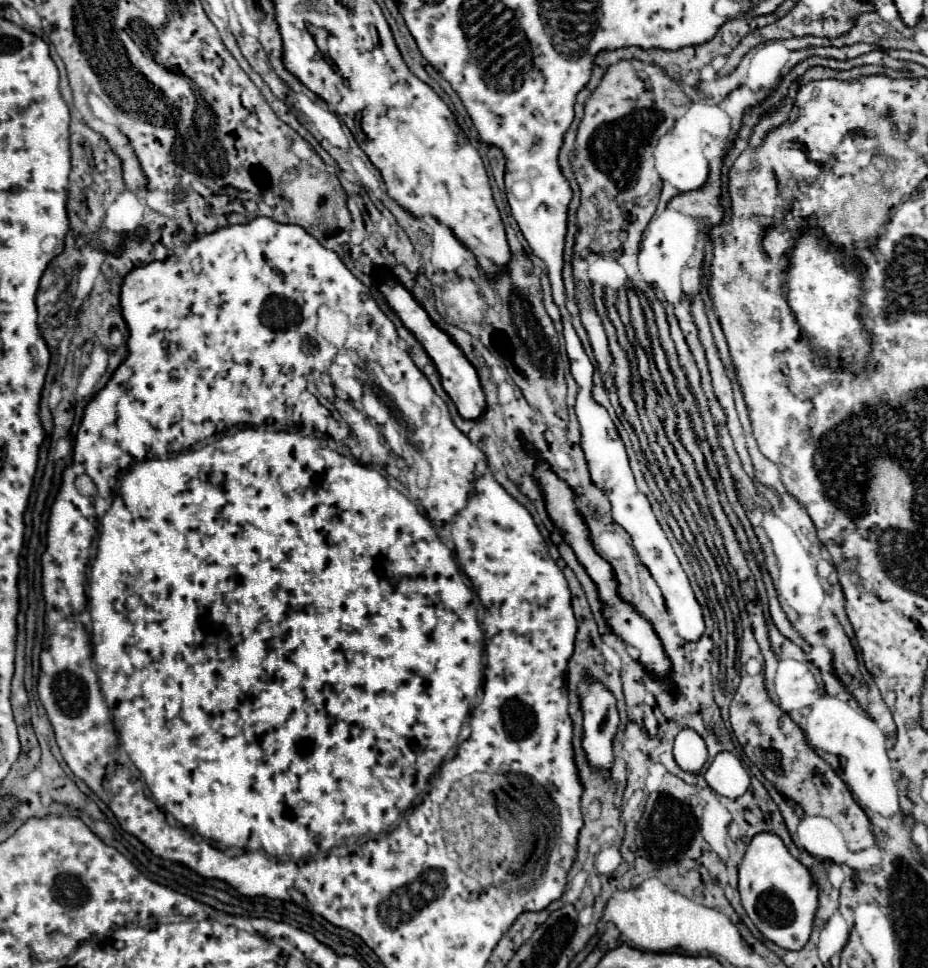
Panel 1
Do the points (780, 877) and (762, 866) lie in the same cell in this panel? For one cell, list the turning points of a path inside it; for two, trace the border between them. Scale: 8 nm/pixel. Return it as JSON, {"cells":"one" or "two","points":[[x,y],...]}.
{"cells":"one","points":[[776,864]]}

